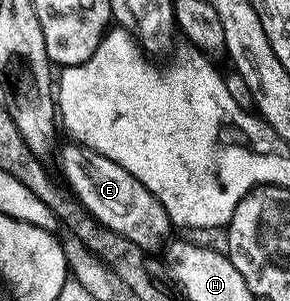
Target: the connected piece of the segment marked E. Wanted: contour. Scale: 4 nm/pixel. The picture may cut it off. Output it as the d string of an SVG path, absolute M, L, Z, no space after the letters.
M69 144L56 153L58 165L62 168L61 180L78 196L80 203L88 207L92 216L104 223L104 227L112 227L112 231L132 239L132 243L142 249L153 250L153 245L172 229L168 215L158 201L131 173L124 171L120 163L112 163L112 159L104 159L104 155L83 145Z

